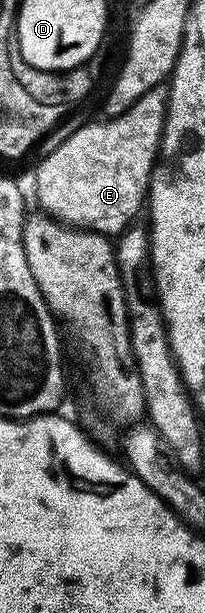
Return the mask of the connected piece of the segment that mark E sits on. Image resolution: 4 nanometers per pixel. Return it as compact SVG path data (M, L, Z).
M157 84L150 88L141 96L133 106L126 112L115 116L105 117L105 122L88 122L85 126L80 126L65 142L60 142L44 159L40 162L40 167L36 170L36 198L40 201L39 209L59 222L65 222L67 226L78 226L81 230L92 230L95 234L106 234L109 236L119 236L129 229L137 221L136 213L143 211L146 206L148 196L148 186L152 182L152 170L156 166L156 159L160 156L160 145L164 135L164 125L168 115L168 87L164 84Z

